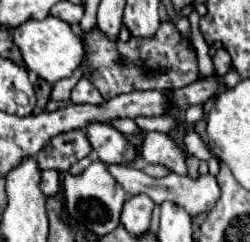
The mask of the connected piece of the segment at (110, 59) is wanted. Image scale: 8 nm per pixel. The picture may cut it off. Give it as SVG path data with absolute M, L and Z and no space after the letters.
M169 21L161 23L159 31L151 39L131 37L127 43L107 39L97 27L83 39L89 51L89 59L81 65L83 75L99 89L103 99L113 99L131 91L173 91L191 85L197 77L197 59L189 43L179 35L177 27Z

